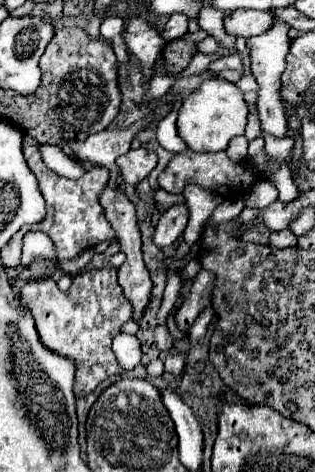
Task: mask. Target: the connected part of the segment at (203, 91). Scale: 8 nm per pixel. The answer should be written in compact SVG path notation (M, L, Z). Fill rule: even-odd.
M223 77L205 79L181 105L177 117L177 131L181 139L187 143L187 147L197 153L223 151L227 149L231 137L245 133L247 115L249 109L243 99L243 91L235 83L225 81Z

